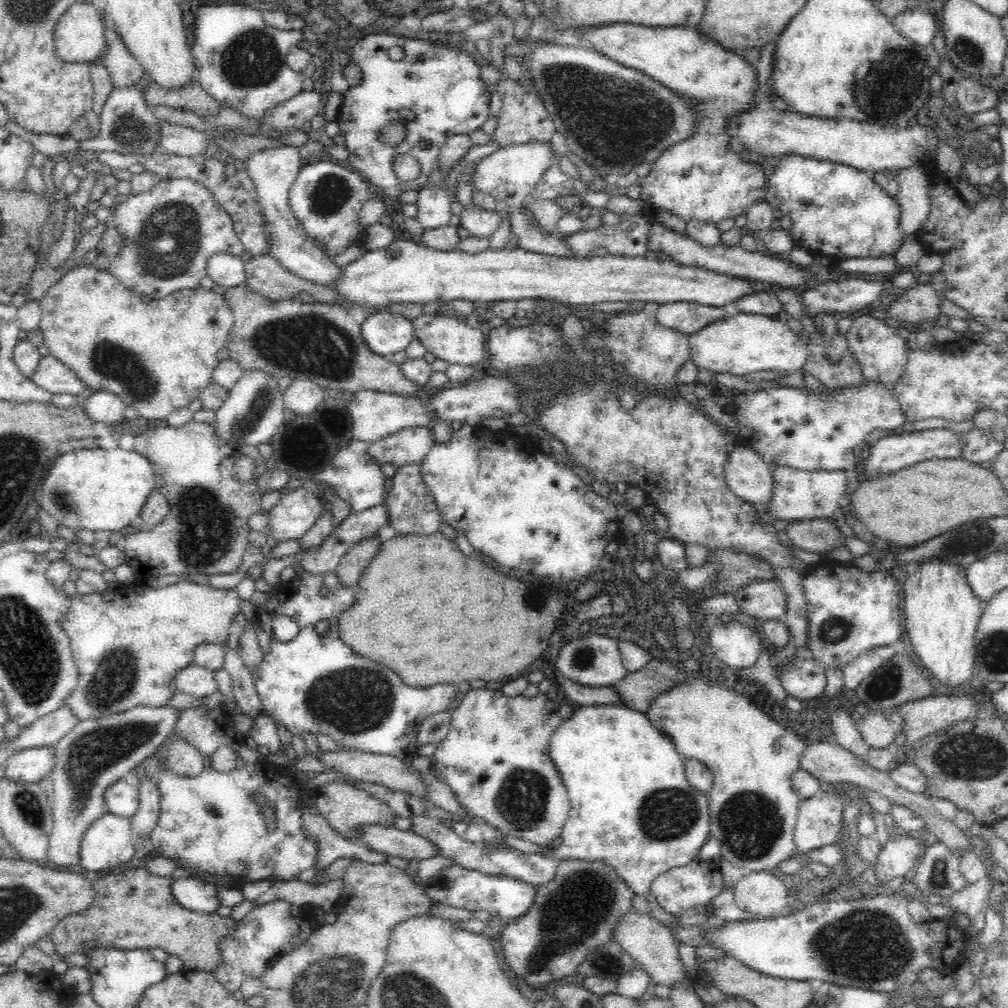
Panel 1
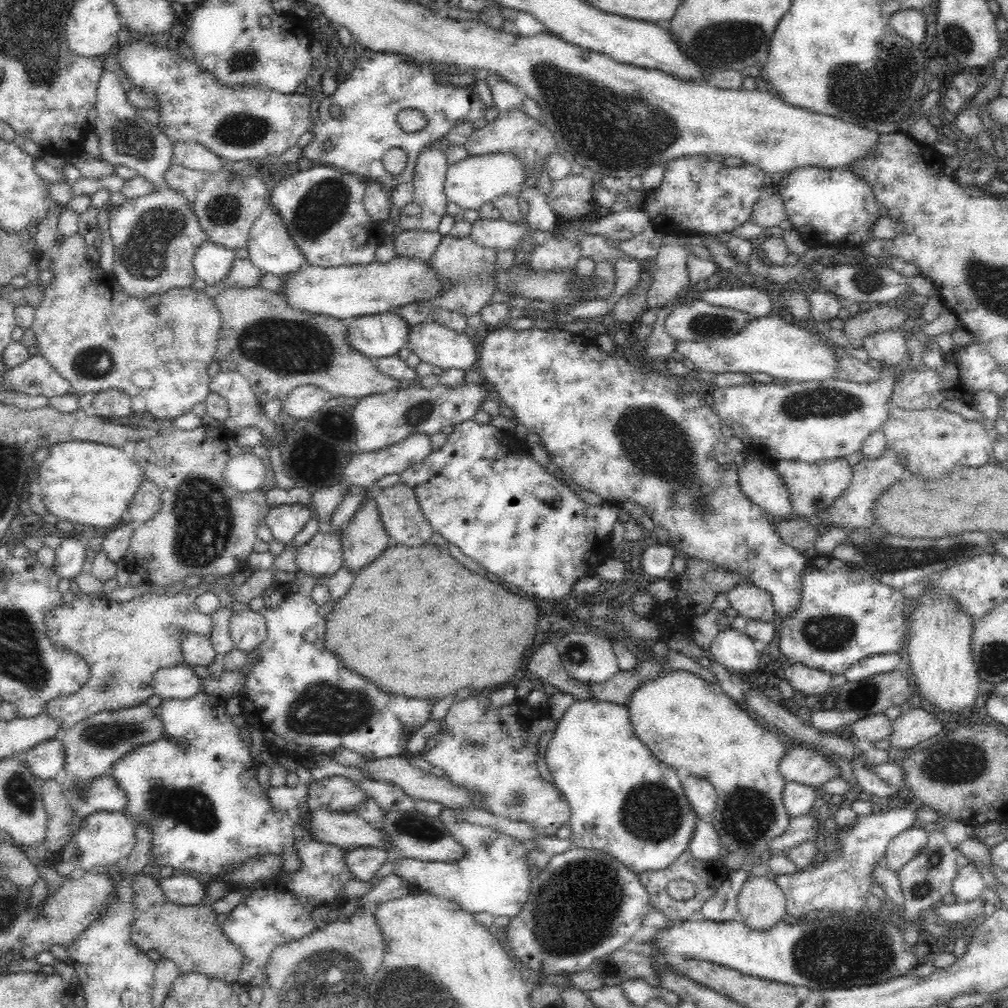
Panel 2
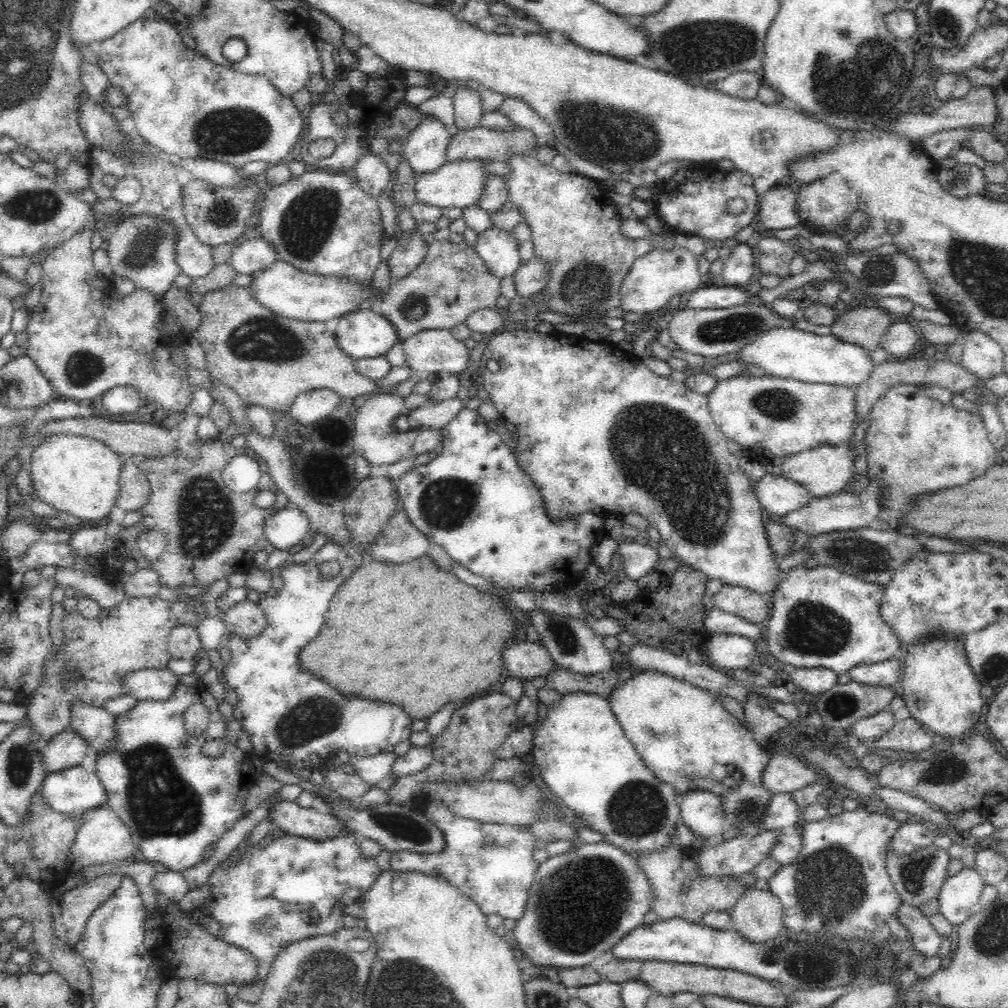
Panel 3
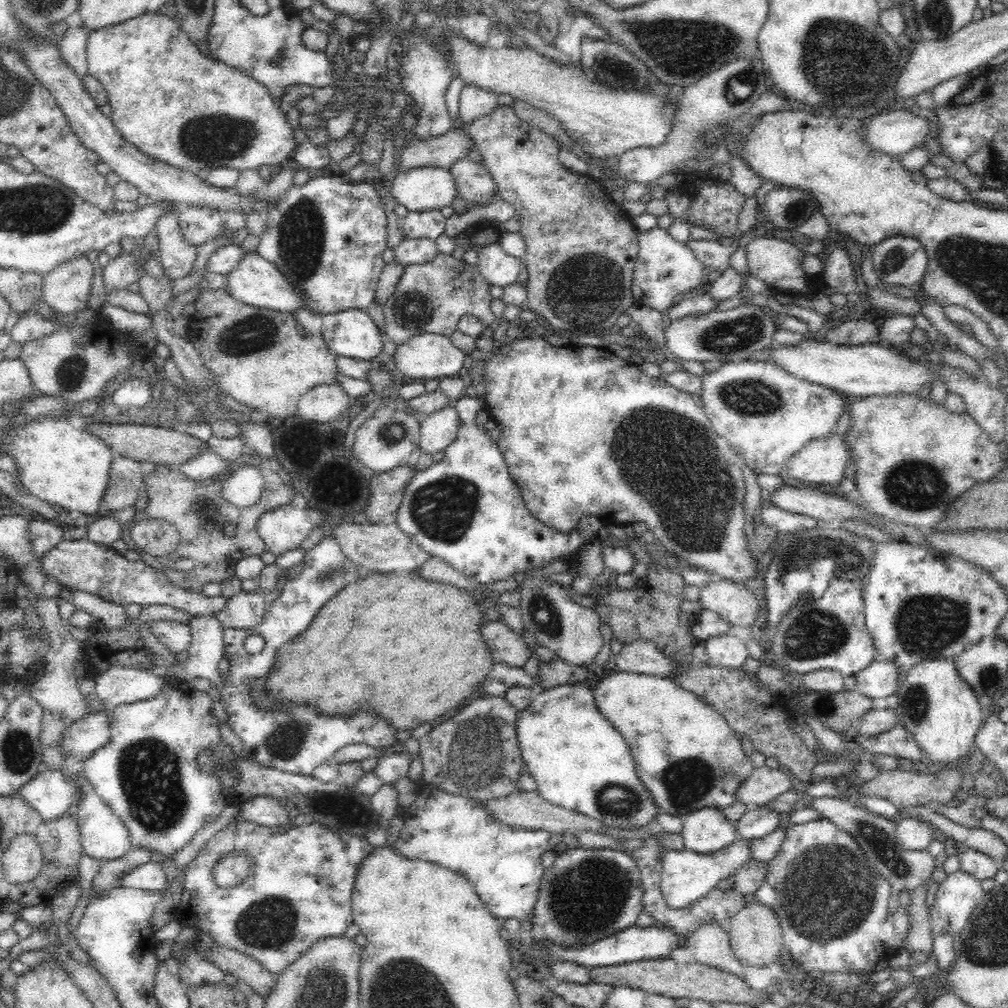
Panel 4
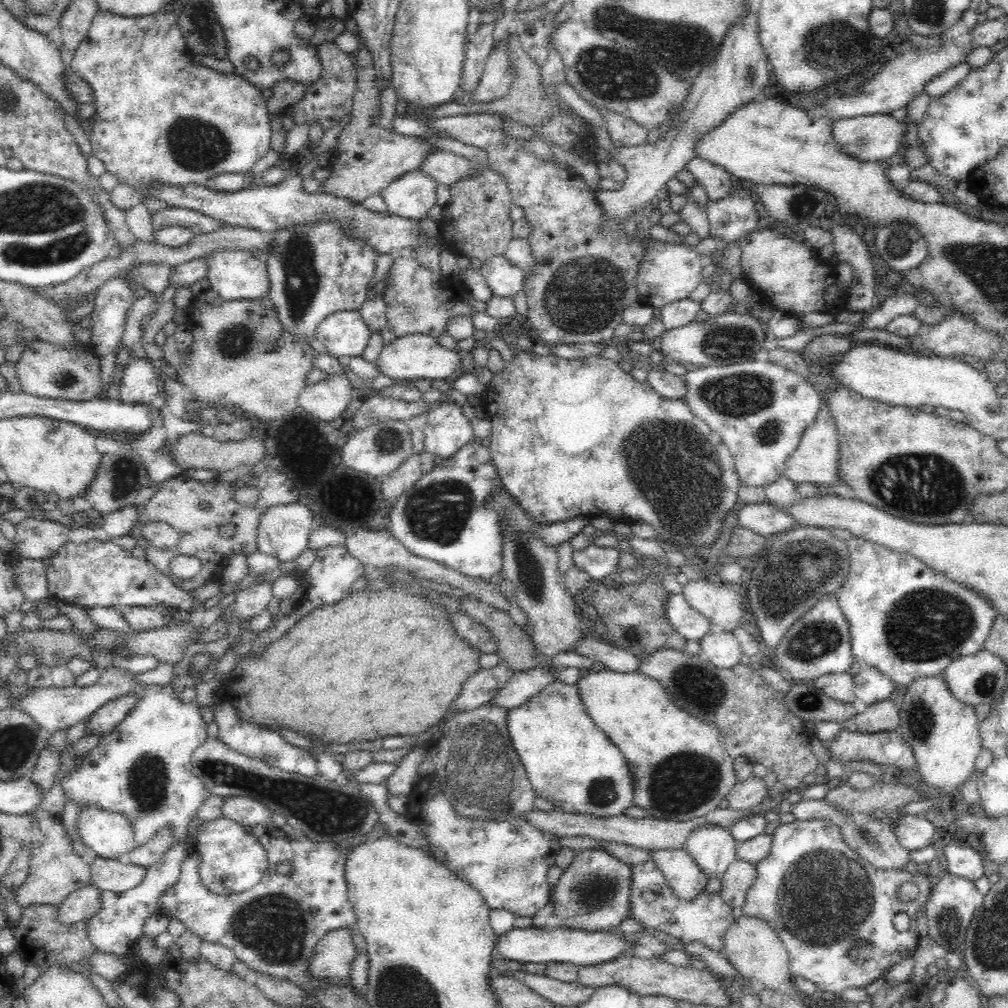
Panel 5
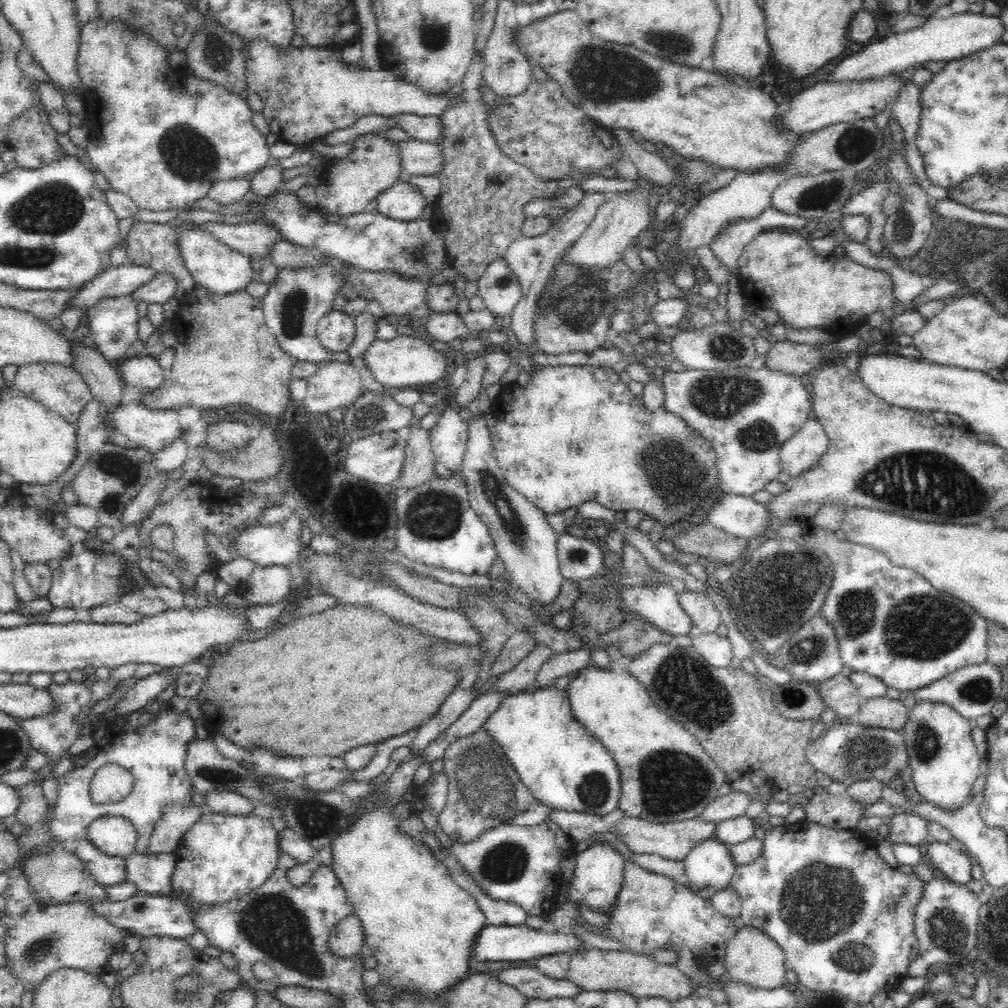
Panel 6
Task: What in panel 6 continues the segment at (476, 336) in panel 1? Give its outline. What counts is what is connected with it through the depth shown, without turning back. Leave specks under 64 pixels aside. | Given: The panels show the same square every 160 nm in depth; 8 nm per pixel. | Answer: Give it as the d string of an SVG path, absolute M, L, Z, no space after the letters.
M412 332L398 335L392 340L377 338L364 351L362 359L374 379L385 386L388 391L413 388L417 384L432 384L444 376L444 368L446 368L446 360L442 351L437 352Z

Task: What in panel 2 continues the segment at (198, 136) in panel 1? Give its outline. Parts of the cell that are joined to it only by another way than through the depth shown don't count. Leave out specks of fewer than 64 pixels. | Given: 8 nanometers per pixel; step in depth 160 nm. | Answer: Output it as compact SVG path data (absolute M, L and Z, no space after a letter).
M174 141L173 160L184 168L206 173L219 171L225 164L214 152L194 141L187 143Z

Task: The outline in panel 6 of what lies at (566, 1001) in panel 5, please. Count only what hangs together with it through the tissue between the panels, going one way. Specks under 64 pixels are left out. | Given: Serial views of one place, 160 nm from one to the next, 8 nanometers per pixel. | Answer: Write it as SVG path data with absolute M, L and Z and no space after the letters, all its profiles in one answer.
M521 965L518 968L497 970L499 982L518 990L526 1000L576 997L581 989L566 979L550 978L535 967Z

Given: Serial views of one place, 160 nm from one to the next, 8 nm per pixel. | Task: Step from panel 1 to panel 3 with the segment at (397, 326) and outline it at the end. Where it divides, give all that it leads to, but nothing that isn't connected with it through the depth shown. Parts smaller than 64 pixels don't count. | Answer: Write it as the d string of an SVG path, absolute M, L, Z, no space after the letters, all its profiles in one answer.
M366 308L340 316L334 336L342 352L353 358L385 355L399 342L394 325L384 315Z

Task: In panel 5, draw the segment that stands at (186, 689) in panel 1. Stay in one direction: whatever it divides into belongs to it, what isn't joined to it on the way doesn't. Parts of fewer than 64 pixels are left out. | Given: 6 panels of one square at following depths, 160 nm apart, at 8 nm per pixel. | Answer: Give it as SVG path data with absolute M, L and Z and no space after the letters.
M108 669L102 671L97 681L90 686L70 685L58 688L52 685L48 687L24 686L22 694L10 695L7 698L6 706L22 709L38 725L52 734L60 729L68 729L76 722L92 715L106 702L116 700L118 696L124 696L124 694L132 691L134 691L134 675L132 673L124 669Z

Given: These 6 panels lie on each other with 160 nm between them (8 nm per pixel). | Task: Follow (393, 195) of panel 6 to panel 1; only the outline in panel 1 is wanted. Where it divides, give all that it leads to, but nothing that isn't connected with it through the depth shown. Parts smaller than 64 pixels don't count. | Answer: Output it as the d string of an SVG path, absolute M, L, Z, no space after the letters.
M550 143L513 144L500 147L490 155L484 156L476 163L473 171L468 174L472 192L486 193L494 197L501 206L523 207L531 195L533 186L542 178L545 170L552 164L558 164L559 159L552 153Z

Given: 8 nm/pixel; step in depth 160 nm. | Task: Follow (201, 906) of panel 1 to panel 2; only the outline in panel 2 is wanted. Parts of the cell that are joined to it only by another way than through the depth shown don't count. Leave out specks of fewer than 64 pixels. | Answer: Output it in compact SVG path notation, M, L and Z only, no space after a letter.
M183 874L160 878L160 888L166 898L179 905L200 904L206 894L205 884L200 882L198 875Z

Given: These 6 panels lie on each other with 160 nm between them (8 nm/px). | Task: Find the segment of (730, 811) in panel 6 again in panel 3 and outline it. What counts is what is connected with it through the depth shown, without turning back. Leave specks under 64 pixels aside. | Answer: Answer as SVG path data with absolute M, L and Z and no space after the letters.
M782 752L779 756L772 754L766 762L762 770L762 785L768 789L770 796L790 793L818 782L820 775L814 766L800 761L792 753Z

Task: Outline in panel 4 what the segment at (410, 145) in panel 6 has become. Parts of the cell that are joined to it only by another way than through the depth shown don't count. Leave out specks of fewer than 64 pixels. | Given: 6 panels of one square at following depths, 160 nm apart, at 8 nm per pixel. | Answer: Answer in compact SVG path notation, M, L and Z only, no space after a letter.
M464 156L458 158L448 171L454 177L456 192L470 204L484 204L496 191L494 179L482 162L475 162Z

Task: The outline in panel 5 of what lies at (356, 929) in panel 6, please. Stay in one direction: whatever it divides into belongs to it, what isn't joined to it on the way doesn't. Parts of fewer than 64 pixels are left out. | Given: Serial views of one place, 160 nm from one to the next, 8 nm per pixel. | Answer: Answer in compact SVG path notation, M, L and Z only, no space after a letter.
M343 927L326 934L316 946L310 960L310 976L316 981L342 985L350 980L354 959L359 951L353 941L356 930Z

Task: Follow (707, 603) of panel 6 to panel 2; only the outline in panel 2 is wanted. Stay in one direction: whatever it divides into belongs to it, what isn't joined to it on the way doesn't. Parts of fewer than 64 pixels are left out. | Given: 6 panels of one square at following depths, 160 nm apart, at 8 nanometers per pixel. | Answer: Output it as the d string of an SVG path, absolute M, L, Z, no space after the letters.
M743 583L728 590L726 594L728 603L738 615L764 622L772 622L778 615L770 594L758 586Z

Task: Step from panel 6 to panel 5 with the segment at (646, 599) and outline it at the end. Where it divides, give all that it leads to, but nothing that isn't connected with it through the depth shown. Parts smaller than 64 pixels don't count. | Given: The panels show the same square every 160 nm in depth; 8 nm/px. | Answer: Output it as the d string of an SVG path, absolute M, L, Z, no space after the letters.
M681 593L669 595L664 600L664 615L670 627L688 640L700 640L710 628L710 621L692 609Z

